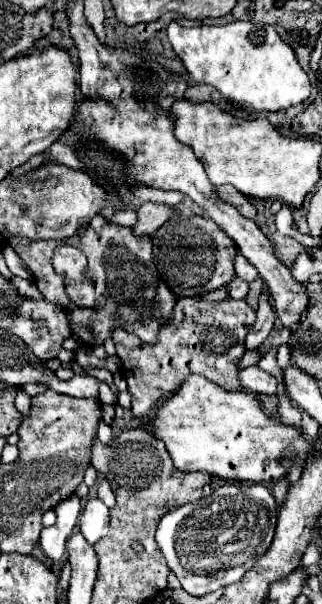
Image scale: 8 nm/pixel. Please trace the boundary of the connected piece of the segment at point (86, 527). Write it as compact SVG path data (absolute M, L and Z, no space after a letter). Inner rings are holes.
M90 498L78 520L80 532L90 544L96 544L108 534L108 506L100 498Z

